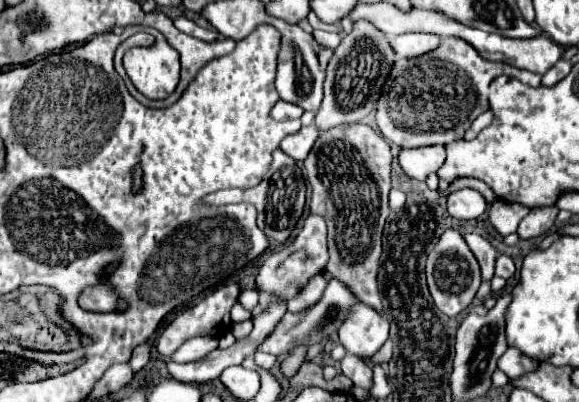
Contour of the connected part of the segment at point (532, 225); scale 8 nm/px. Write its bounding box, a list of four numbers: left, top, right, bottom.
[517,205,559,239]

